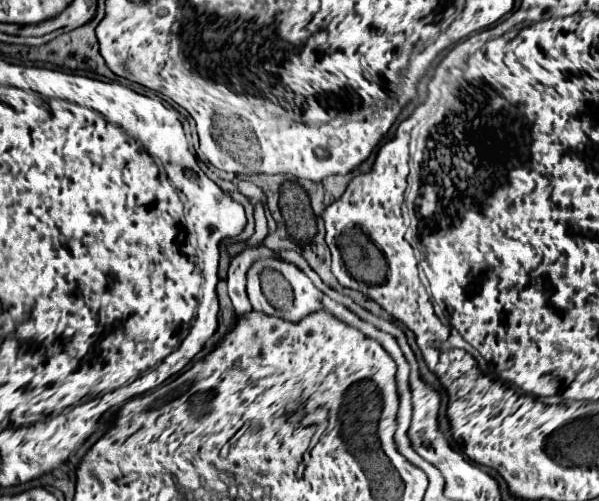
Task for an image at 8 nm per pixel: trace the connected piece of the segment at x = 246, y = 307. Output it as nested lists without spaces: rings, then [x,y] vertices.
[[[260,245],[260,247],[254,247],[254,249],[242,251],[230,263],[230,269],[228,269],[228,295],[232,299],[232,305],[234,305],[238,317],[246,315],[248,311],[252,311],[252,305],[248,303],[248,295],[246,295],[246,273],[248,273],[248,267],[252,267],[258,259],[266,259],[266,257],[278,259],[280,255],[276,255],[268,247]]]

